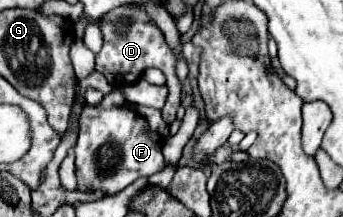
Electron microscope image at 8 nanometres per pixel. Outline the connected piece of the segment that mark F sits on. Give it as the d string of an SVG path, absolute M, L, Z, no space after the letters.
M84 106L80 114L80 134L74 146L76 154L76 178L78 190L104 190L110 196L130 186L140 176L148 178L164 168L162 156L162 136L148 130L148 122L132 108L112 108L98 110L94 106Z

